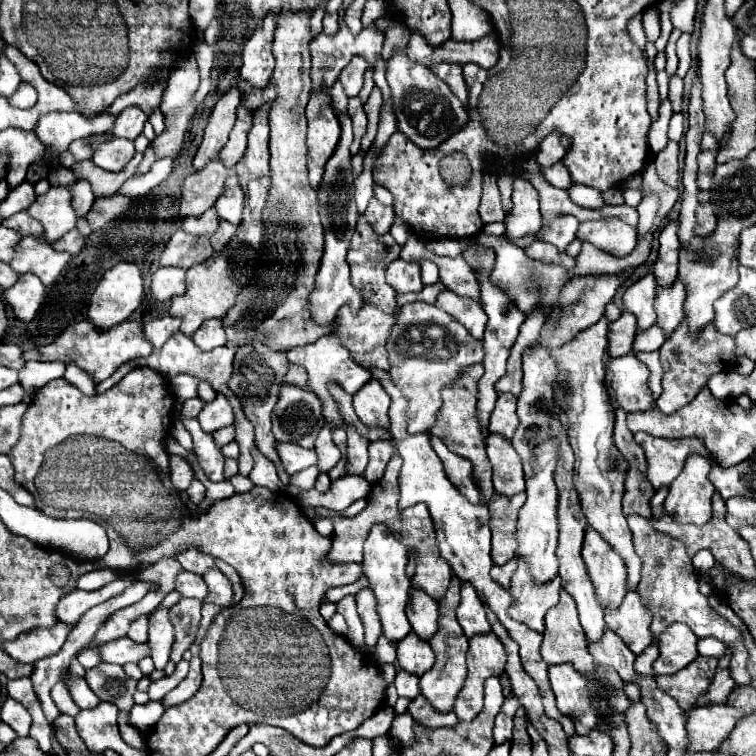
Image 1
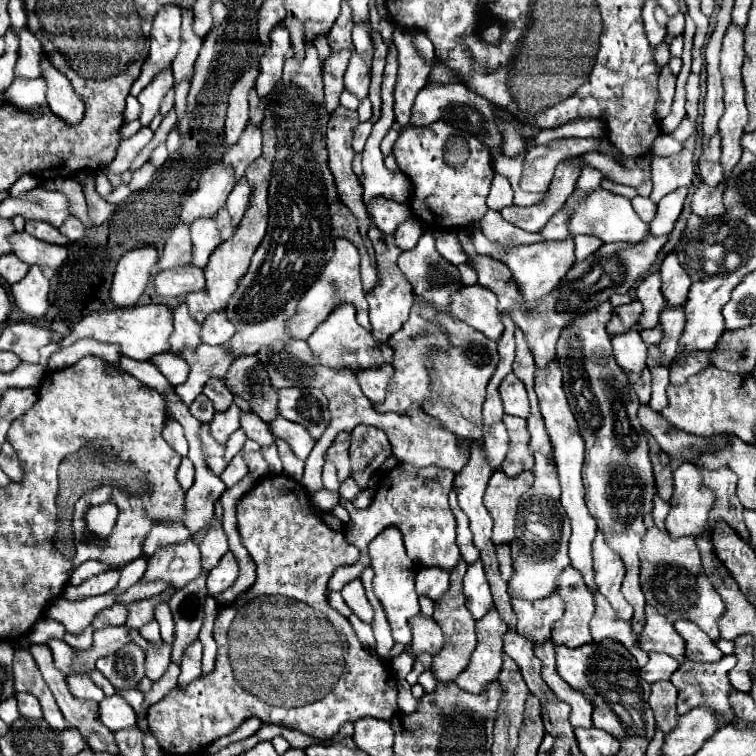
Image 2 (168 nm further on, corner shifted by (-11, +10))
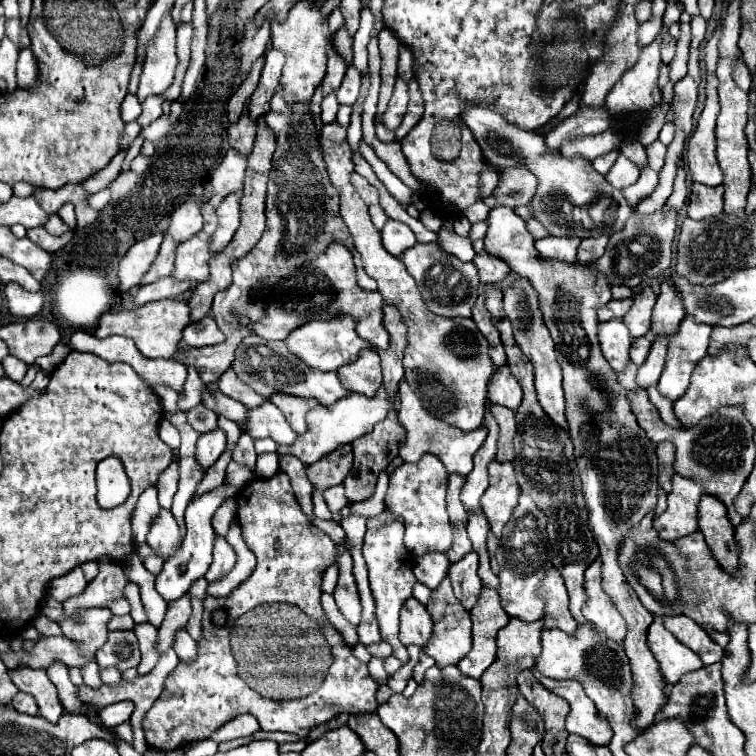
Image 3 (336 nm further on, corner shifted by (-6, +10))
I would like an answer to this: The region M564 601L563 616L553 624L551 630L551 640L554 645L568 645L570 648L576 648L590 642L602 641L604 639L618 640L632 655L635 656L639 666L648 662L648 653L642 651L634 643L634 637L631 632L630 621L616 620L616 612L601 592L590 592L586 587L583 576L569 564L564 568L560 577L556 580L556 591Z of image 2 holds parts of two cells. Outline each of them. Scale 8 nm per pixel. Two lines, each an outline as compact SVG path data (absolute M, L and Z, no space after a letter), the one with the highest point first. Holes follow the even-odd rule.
M569 564L556 580L556 591L564 601L563 616L553 624L554 645L576 648L593 642L589 622L595 612L593 592L586 587L583 576Z
M594 592L595 612L589 622L591 638L594 642L604 639L618 640L632 655L639 666L648 662L648 653L634 643L630 621L616 620L616 612L601 592Z

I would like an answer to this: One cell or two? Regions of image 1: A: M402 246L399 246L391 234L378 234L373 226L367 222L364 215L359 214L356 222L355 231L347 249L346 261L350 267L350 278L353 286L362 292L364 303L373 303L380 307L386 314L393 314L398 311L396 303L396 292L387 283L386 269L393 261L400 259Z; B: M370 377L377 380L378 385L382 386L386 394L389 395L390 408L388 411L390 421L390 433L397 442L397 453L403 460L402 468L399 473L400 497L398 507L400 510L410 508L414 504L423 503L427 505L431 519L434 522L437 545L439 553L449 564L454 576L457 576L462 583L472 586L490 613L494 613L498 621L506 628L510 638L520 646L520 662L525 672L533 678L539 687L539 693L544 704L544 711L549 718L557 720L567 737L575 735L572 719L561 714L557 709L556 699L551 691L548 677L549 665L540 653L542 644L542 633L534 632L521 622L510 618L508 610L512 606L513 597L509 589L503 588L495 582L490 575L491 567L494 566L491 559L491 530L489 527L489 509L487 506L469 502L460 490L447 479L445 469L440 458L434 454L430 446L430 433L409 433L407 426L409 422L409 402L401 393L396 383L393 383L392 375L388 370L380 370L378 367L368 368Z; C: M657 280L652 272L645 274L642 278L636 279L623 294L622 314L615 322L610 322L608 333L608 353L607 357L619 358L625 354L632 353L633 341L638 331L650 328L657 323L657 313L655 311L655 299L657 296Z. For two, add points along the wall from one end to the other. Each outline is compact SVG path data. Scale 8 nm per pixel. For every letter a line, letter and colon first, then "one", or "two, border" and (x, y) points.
A: one
B: one
C: two, border (623, 308), (626, 308), (634, 316), (638, 330)

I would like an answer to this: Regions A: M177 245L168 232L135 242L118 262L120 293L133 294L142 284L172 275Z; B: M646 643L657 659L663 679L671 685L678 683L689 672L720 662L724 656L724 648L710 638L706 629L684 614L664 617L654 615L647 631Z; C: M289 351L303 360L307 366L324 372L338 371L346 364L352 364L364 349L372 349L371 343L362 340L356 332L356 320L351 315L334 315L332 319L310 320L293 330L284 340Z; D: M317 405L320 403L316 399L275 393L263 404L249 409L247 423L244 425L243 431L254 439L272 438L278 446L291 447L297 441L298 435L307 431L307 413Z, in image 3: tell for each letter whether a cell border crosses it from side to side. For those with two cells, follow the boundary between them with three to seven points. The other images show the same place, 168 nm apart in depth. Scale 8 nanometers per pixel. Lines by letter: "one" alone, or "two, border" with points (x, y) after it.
A: two, border (163, 234), (155, 258), (142, 276), (141, 284)
B: two, border (663, 617), (662, 623), (704, 664)
C: one
D: two, border (267, 399), (280, 411), (290, 427), (298, 434)

